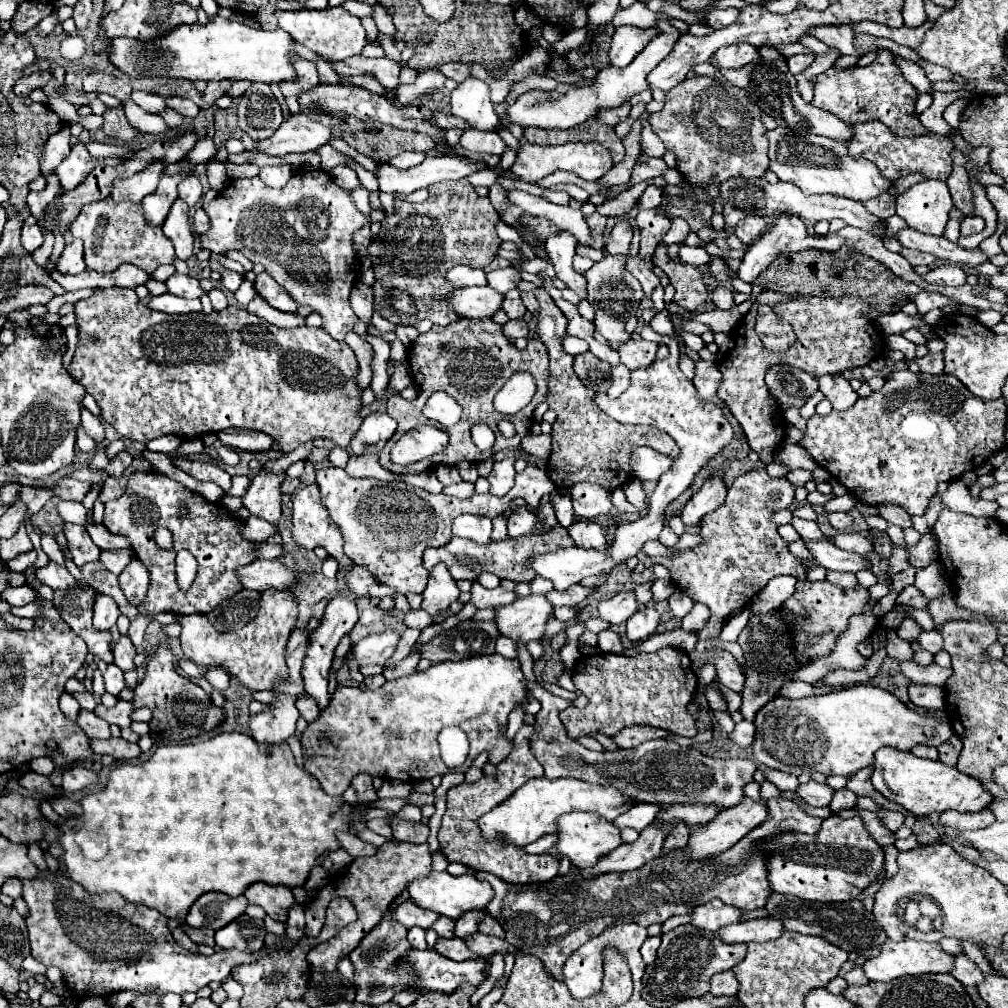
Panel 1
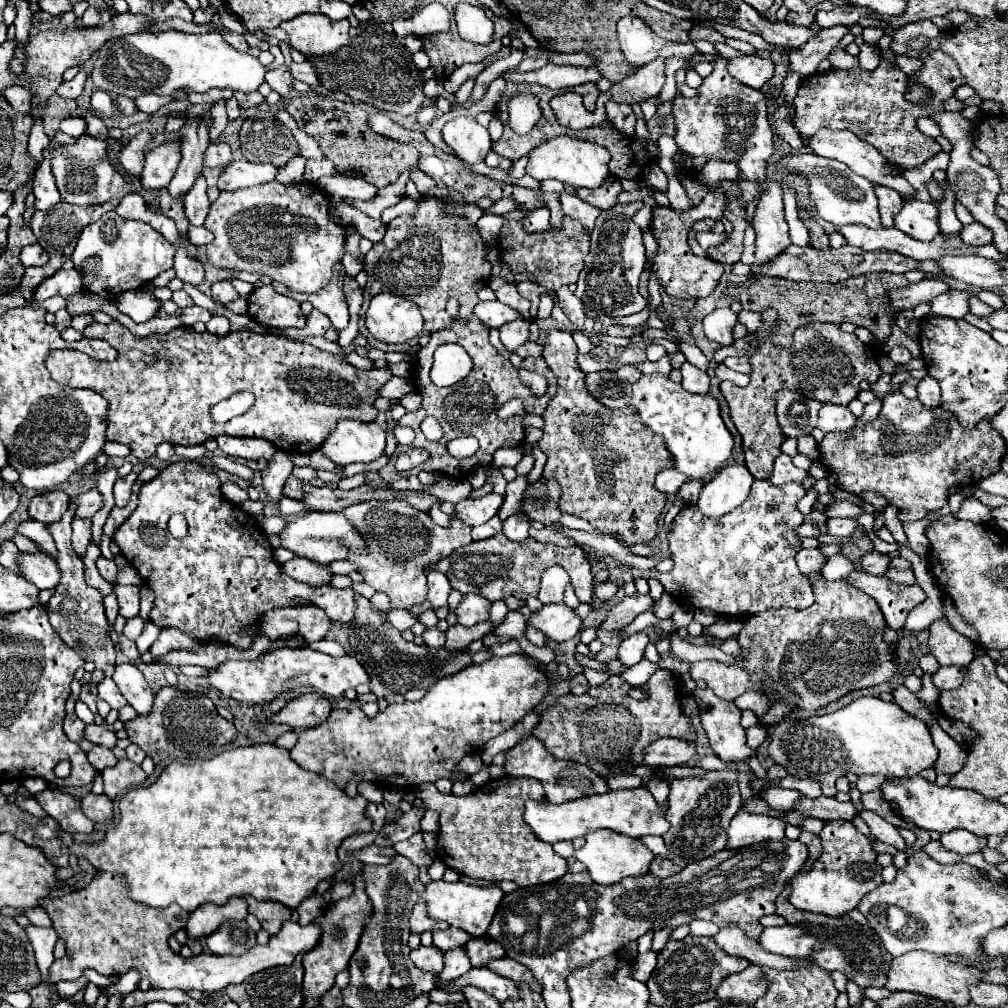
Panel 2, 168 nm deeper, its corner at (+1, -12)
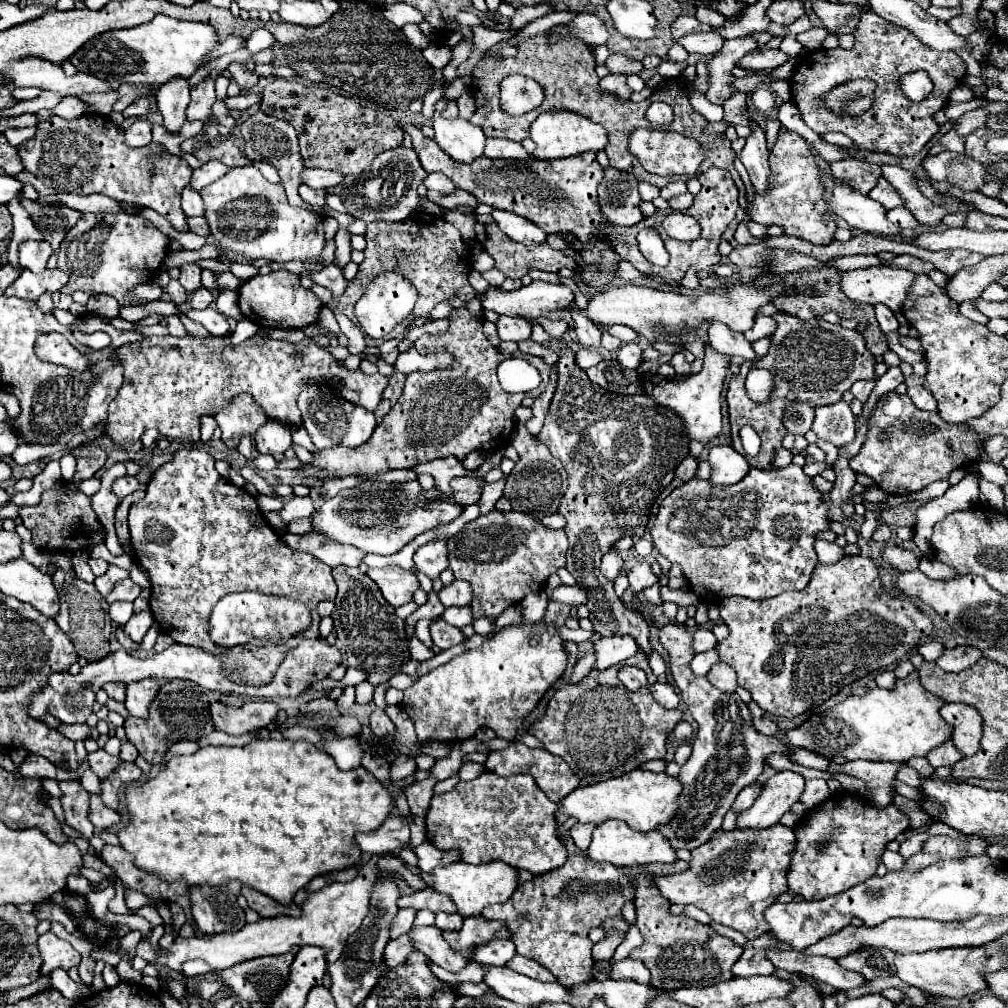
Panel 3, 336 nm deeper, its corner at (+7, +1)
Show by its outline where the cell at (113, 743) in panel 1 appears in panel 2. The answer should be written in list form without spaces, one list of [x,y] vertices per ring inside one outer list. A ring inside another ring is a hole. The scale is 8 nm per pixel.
[[[120,759],[116,767],[102,771],[102,779],[104,779],[104,795],[108,795],[108,799],[116,799],[118,793],[122,793],[124,789],[132,785],[134,787],[142,785],[146,781],[146,773],[142,771],[140,765],[128,759]]]

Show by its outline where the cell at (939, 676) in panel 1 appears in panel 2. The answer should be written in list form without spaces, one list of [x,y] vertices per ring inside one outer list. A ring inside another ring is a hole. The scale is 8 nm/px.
[[[940,667],[932,675],[932,681],[938,689],[958,689],[964,681],[964,671],[960,667]]]

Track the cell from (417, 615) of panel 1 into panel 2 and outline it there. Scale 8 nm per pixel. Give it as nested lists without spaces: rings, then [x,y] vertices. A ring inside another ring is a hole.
[[[430,627],[430,629],[426,629],[426,633],[424,633],[422,637],[424,637],[426,645],[428,645],[428,647],[434,647],[434,649],[444,647],[444,641],[446,641],[446,635],[444,635],[438,627]]]

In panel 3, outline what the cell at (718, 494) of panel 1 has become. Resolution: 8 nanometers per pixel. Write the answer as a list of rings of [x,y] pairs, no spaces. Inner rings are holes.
[[[712,446],[708,454],[708,462],[712,466],[710,482],[712,484],[736,484],[746,476],[750,464],[742,454],[738,454],[732,446]]]

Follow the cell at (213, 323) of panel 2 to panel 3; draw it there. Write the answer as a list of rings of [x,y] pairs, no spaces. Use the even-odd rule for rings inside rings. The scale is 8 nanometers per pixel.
[[[204,308],[204,310],[188,310],[186,316],[198,324],[202,324],[210,334],[226,334],[228,320],[216,310],[216,308]]]

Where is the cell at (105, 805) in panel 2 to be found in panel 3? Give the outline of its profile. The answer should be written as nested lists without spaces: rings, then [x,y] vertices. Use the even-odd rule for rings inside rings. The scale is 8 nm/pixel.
[[[90,794],[90,822],[98,830],[106,830],[106,828],[118,824],[120,822],[120,816],[112,808],[104,806],[98,794]]]

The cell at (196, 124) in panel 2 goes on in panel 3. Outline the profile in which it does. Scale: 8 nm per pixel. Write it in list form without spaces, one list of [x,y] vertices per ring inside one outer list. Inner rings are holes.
[[[206,78],[206,82],[198,84],[192,88],[192,100],[188,104],[188,110],[186,110],[186,118],[188,122],[194,122],[194,120],[210,120],[212,118],[212,104],[216,102],[216,94],[214,94],[214,80]]]

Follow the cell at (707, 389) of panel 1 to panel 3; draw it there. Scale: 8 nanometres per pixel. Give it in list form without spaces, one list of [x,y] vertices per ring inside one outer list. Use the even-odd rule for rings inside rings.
[[[674,354],[674,358],[670,360],[670,364],[674,366],[676,374],[690,374],[692,372],[692,366],[686,362],[686,358],[682,354]]]

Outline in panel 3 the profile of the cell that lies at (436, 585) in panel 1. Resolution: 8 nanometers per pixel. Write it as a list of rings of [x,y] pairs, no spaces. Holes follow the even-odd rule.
[[[436,540],[420,546],[414,554],[416,568],[426,574],[430,580],[438,578],[442,570],[448,568],[448,554],[446,554],[446,542]]]

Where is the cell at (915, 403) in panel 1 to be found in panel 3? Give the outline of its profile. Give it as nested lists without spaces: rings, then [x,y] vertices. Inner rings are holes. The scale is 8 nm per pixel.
[[[886,392],[868,420],[866,442],[858,456],[850,460],[856,474],[866,474],[886,494],[912,494],[936,480],[946,480],[950,472],[978,462],[986,434],[978,434],[970,424],[948,424],[938,412],[924,412],[914,406],[908,394]]]

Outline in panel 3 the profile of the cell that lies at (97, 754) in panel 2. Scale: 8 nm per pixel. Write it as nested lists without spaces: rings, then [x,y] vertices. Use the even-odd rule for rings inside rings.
[[[100,748],[100,750],[88,754],[88,764],[90,764],[90,768],[94,770],[94,774],[98,778],[106,778],[120,764],[120,758],[118,756],[110,756],[106,750]]]

